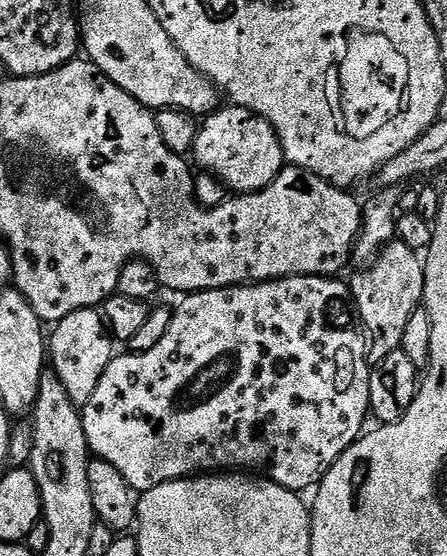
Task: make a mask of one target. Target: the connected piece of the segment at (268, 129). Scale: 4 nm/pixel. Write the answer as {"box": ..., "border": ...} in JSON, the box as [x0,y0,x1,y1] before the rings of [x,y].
{"box":[192,106,286,194],"border":[[[222,106],[201,121],[192,160],[195,165],[198,163],[202,167],[203,173],[217,176],[231,193],[245,194],[247,192],[261,192],[262,189],[267,188],[281,174],[286,164],[286,155],[276,130],[263,116],[249,112],[246,108]]]}

